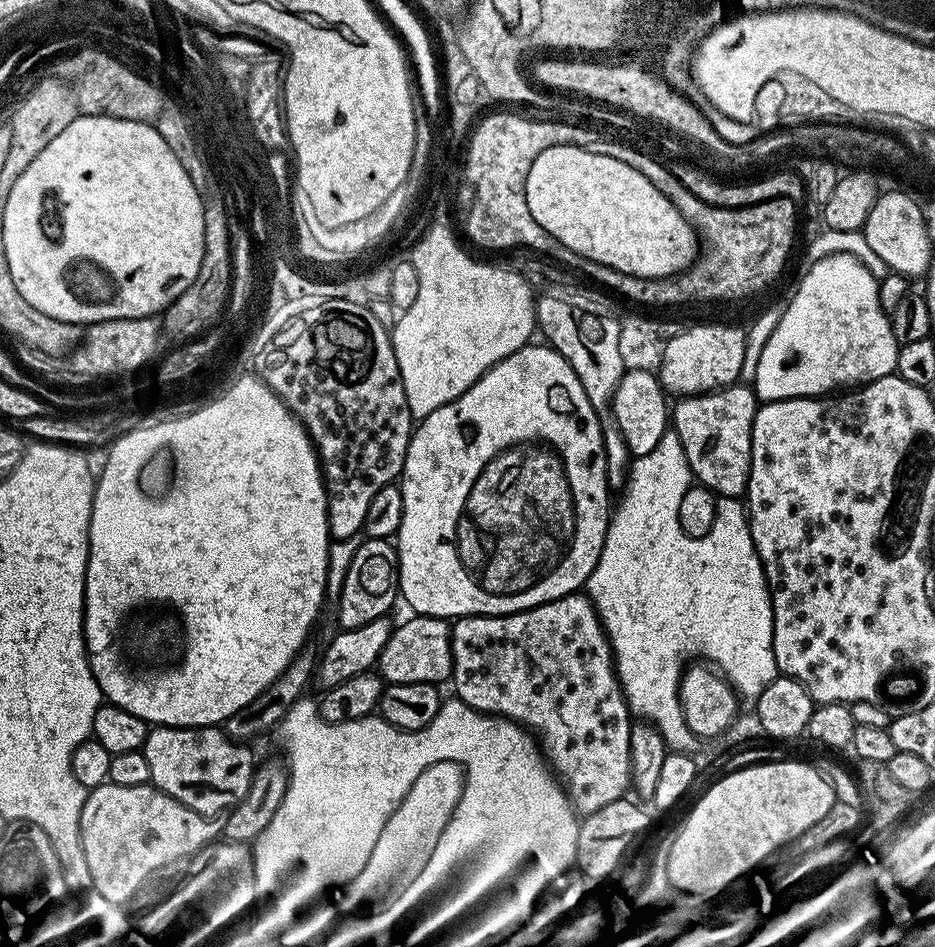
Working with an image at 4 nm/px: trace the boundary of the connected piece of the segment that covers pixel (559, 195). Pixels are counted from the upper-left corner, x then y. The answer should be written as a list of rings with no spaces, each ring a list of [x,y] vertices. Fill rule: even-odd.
[[[578,144],[550,146],[550,150],[542,150],[542,154],[538,154],[538,158],[534,158],[534,162],[530,166],[530,174],[526,178],[526,206],[530,210],[530,214],[534,214],[534,222],[538,222],[538,226],[542,226],[542,230],[549,232],[559,244],[566,246],[571,252],[582,258],[593,260],[602,266],[610,266],[622,274],[634,274],[638,278],[646,278],[647,280],[660,280],[664,276],[675,276],[684,272],[698,259],[698,246],[696,248],[698,233],[696,229],[643,174],[634,170],[634,166],[626,166],[626,162],[618,162],[618,158],[598,154]]]

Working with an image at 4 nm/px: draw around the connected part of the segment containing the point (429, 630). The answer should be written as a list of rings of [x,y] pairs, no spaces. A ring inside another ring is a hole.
[[[420,614],[416,620],[408,620],[401,628],[394,628],[376,663],[379,677],[393,684],[439,684],[451,677],[452,658],[447,646],[449,625],[428,614]]]

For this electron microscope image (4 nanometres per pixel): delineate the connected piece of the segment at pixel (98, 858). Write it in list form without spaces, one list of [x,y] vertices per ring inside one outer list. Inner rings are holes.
[[[105,782],[91,789],[84,797],[80,815],[80,837],[82,850],[86,854],[86,866],[90,866],[92,888],[110,902],[121,906],[127,905],[127,900],[143,886],[144,879],[151,872],[156,872],[199,848],[207,849],[217,839],[215,836],[218,836],[215,819],[190,810],[190,806],[178,802],[151,783],[142,786],[118,786]]]

